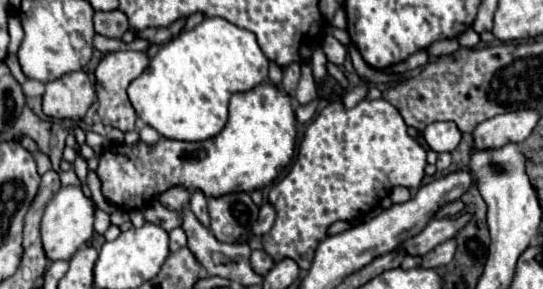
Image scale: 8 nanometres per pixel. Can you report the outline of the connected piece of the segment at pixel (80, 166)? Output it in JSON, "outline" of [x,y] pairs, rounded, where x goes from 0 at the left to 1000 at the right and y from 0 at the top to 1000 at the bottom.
{"outline":[[[142,543],[142,557],[134,564],[134,578],[138,578],[142,612],[149,619],[149,647],[153,647],[157,675],[168,675],[168,668],[164,668],[164,654],[160,654],[160,633],[157,633],[157,612],[160,612],[160,564],[157,564],[157,550],[153,550],[153,543]]]}

